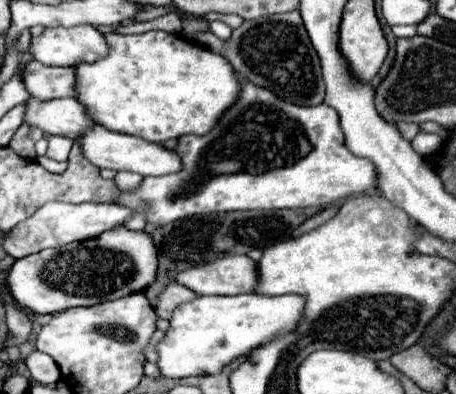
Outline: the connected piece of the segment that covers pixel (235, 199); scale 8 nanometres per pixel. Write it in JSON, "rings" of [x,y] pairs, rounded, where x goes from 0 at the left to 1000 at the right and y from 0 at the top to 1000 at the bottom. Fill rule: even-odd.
{"rings":[[[526,198],[531,228],[522,254],[482,294],[474,320],[447,345],[395,345],[382,386],[399,406],[399,431],[368,447],[316,452],[298,487],[263,487],[254,518],[289,528],[289,543],[311,543],[325,569],[360,574],[377,558],[465,543],[465,538],[509,538],[509,533],[610,533],[610,528],[671,528],[671,523],[719,523],[737,508],[754,508],[772,492],[789,492],[820,472],[825,431],[820,416],[803,401],[781,401],[754,365],[754,340],[746,325],[746,305],[732,274],[719,264],[697,269],[649,269],[640,259],[614,254],[588,223],[570,223],[548,203]],[[662,340],[680,360],[684,381],[662,401],[658,360]]]}

